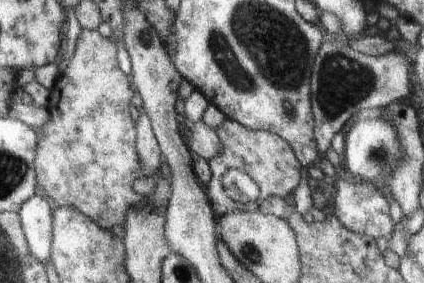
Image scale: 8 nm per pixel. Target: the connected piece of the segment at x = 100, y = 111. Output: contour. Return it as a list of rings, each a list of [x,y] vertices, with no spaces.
[[[81,29],[78,35],[74,54],[64,72],[59,73],[54,85],[49,89],[48,104],[46,108],[50,120],[44,124],[44,136],[38,140],[36,147],[36,184],[46,192],[46,198],[53,206],[72,206],[78,212],[83,212],[100,228],[116,230],[119,233],[124,226],[124,218],[132,208],[154,208],[164,210],[171,193],[171,184],[161,180],[152,186],[150,194],[141,195],[134,192],[132,184],[140,180],[144,174],[136,144],[134,144],[134,124],[128,112],[134,88],[130,76],[118,67],[116,60],[116,46],[113,37],[103,37],[98,30],[90,31]]]

